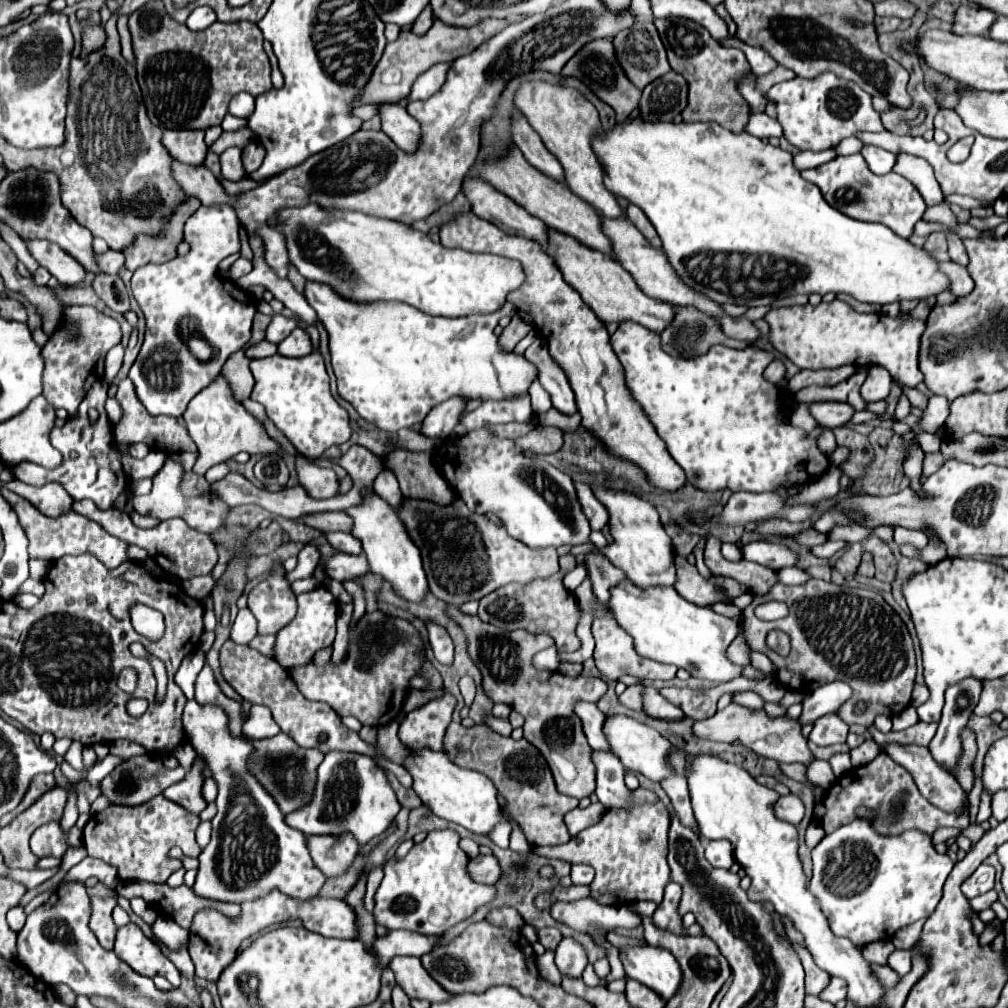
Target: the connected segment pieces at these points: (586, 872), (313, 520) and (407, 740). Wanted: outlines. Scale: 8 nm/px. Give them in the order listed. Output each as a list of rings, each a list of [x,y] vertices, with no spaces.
[[[573,865],[571,867],[571,879],[575,885],[591,885],[593,869],[589,865]]]
[[[343,511],[309,515],[309,517],[303,517],[299,521],[303,521],[305,525],[309,525],[313,529],[319,529],[321,533],[331,533],[331,531],[345,531],[345,533],[349,533],[351,525],[353,525],[351,517],[347,513],[343,513]]]
[[[445,689],[443,697],[425,703],[423,707],[405,715],[399,725],[399,739],[411,749],[445,751],[443,735],[451,723],[457,699]]]

